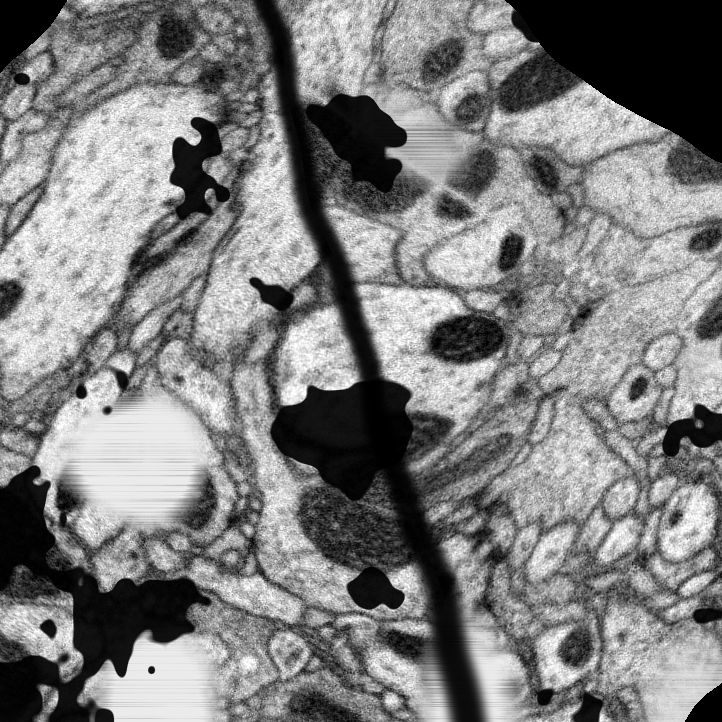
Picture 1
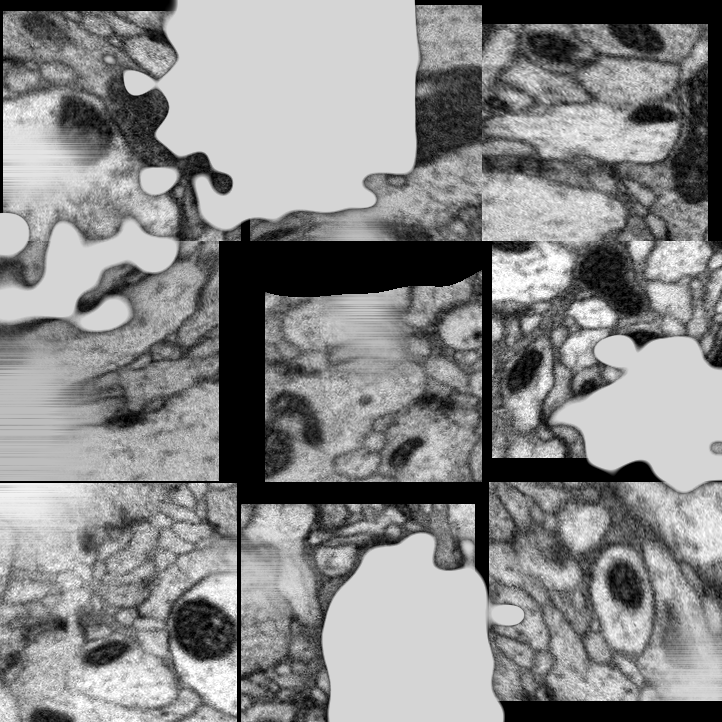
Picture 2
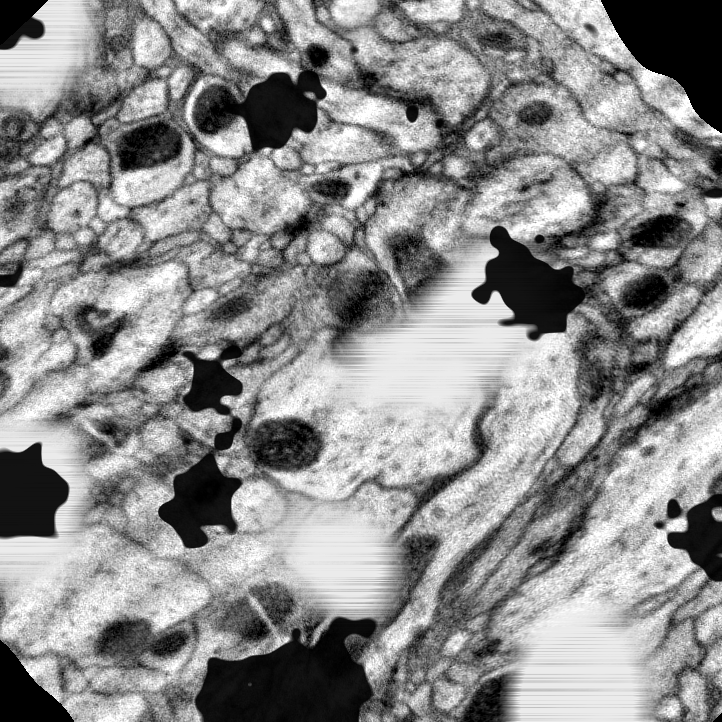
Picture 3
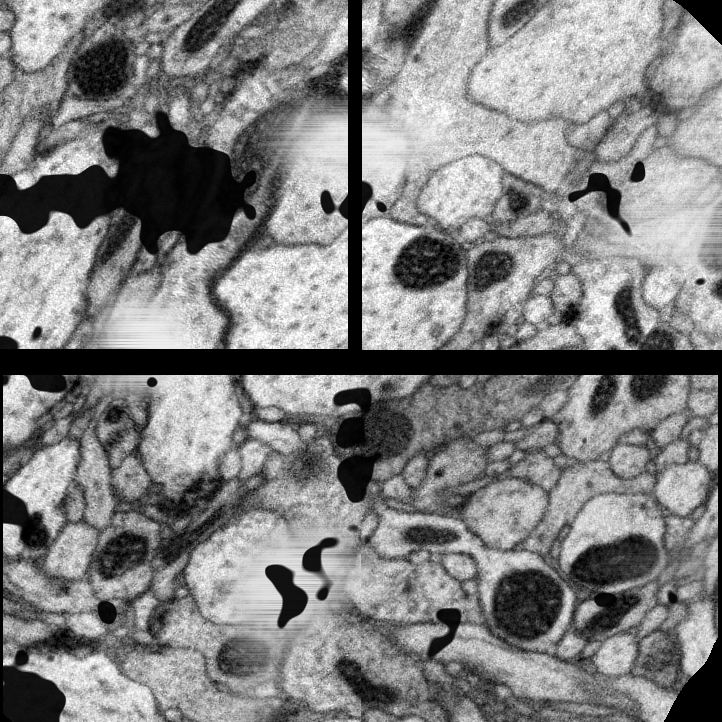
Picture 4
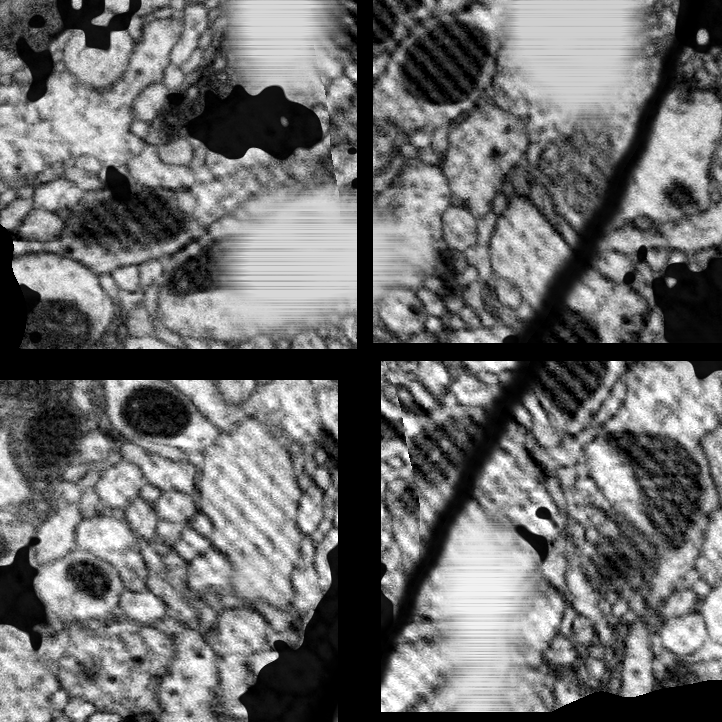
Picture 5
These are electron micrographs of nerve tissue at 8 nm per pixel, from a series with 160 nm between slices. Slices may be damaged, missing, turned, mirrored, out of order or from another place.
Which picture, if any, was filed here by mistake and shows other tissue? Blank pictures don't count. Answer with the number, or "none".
5

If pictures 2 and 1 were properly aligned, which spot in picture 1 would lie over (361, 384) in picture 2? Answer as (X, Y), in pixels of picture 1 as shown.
(713, 396)

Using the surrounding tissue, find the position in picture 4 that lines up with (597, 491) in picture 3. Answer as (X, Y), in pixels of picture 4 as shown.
(98, 266)

